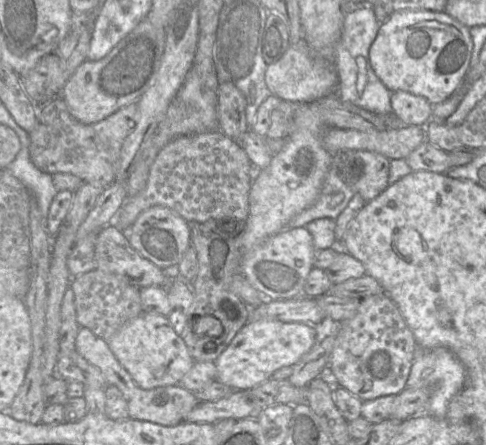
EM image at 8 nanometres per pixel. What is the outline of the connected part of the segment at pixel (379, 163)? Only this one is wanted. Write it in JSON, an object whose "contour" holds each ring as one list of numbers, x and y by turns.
{"contour":[[350,149,332,155,342,180,365,200,370,202,388,186,390,160,376,152]]}

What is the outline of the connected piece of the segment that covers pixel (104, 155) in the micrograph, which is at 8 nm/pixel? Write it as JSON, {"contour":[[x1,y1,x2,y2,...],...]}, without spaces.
{"contour":[[59,95,38,106,37,120,29,132,29,155,39,170,48,173,67,173,99,188,106,188,115,181,116,162,120,157,123,141,137,121,138,105,131,102,105,119,83,124,69,112,64,99]]}

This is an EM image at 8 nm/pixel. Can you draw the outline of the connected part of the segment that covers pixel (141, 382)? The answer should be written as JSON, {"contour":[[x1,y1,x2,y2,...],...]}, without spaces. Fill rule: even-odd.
{"contour":[[141,313,125,323,106,343,133,381,144,390,177,385,195,362,167,317,159,314]]}

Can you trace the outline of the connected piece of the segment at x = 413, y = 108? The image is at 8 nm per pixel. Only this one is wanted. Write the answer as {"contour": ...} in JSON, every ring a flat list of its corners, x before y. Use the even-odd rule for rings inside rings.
{"contour":[[405,91,391,93,392,114,407,126,425,127,432,117,433,105,423,97]]}

